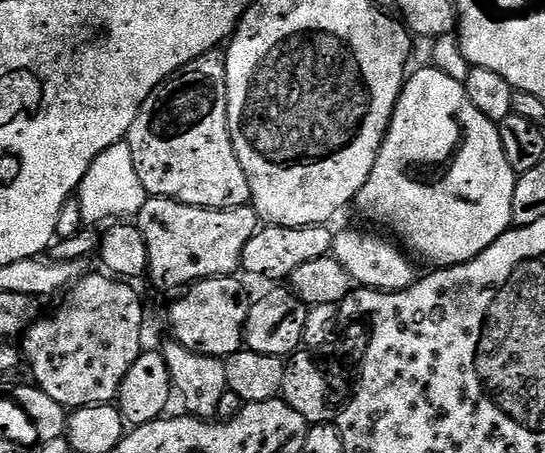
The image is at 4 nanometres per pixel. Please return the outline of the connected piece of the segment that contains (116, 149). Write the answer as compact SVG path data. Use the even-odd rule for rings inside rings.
M126 141L112 144L112 148L100 152L100 156L92 160L92 168L88 168L84 180L78 185L76 197L80 204L83 223L86 224L130 220L142 211L148 195L146 189L140 184L140 176L136 176L136 163L132 160L132 148Z

